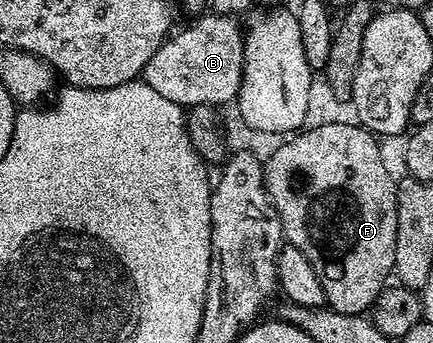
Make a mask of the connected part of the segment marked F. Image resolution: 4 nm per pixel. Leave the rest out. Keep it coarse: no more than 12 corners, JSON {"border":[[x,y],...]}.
{"border":[[325,122],[264,163],[326,303],[393,274],[397,182],[372,130]]}

